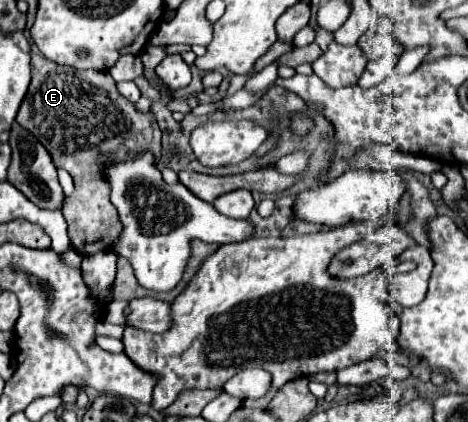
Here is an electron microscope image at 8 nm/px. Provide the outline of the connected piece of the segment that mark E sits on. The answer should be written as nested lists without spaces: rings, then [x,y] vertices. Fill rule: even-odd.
[[[38,53],[30,59],[32,81],[22,101],[16,121],[28,129],[50,153],[58,169],[66,169],[74,179],[74,193],[66,197],[62,215],[68,223],[68,237],[80,255],[108,251],[122,229],[118,213],[112,207],[106,179],[98,175],[98,155],[114,155],[114,159],[130,159],[138,151],[150,151],[154,165],[160,163],[162,145],[160,129],[152,113],[136,111],[134,103],[116,91],[116,83],[106,71],[82,71],[58,65]]]

